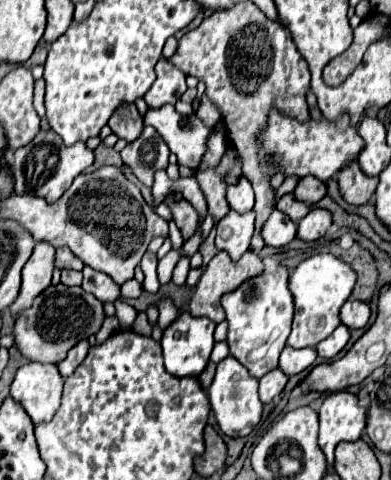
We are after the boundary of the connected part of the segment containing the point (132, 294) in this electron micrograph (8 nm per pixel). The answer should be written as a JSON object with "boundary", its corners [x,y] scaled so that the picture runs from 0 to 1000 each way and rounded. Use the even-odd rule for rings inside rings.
{"boundary":[[[338,579],[338,583],[327,583],[327,592],[307,596],[312,621],[348,621],[348,617],[358,617],[358,608],[363,608],[363,592],[348,579]]]}

